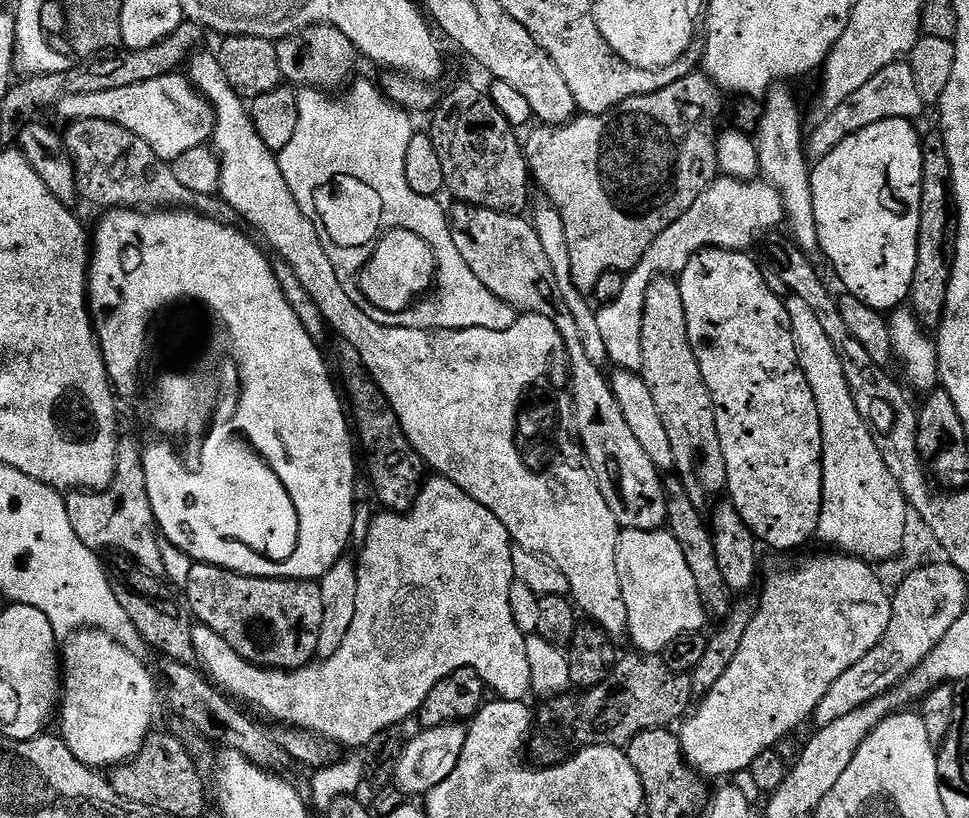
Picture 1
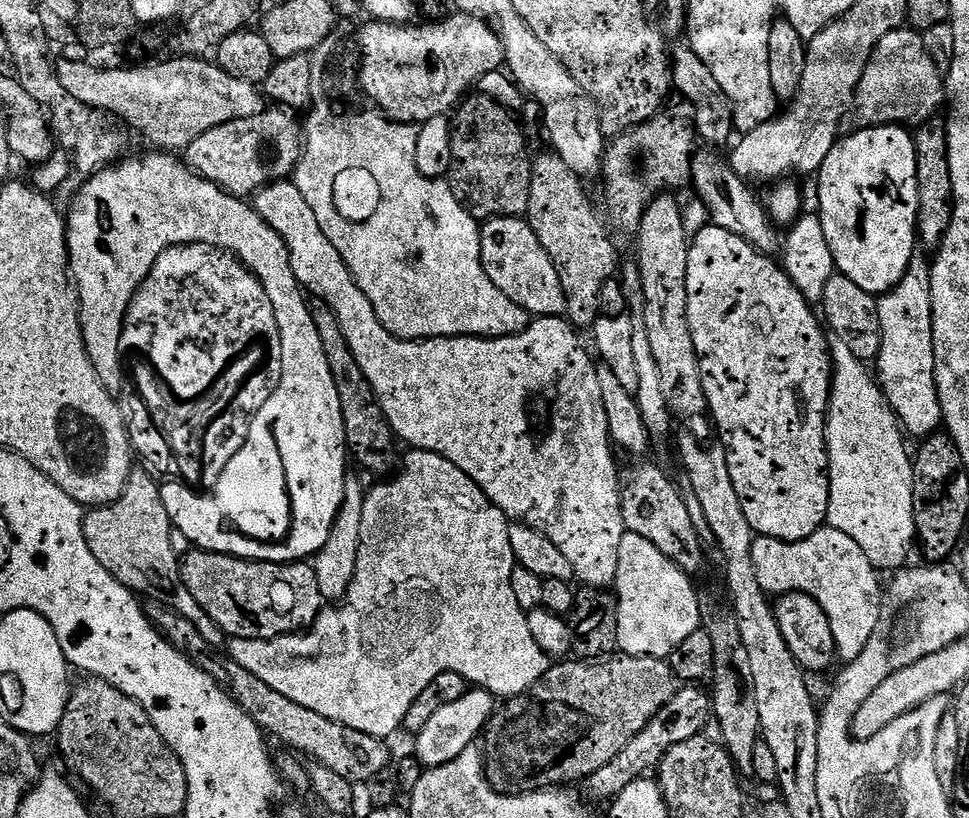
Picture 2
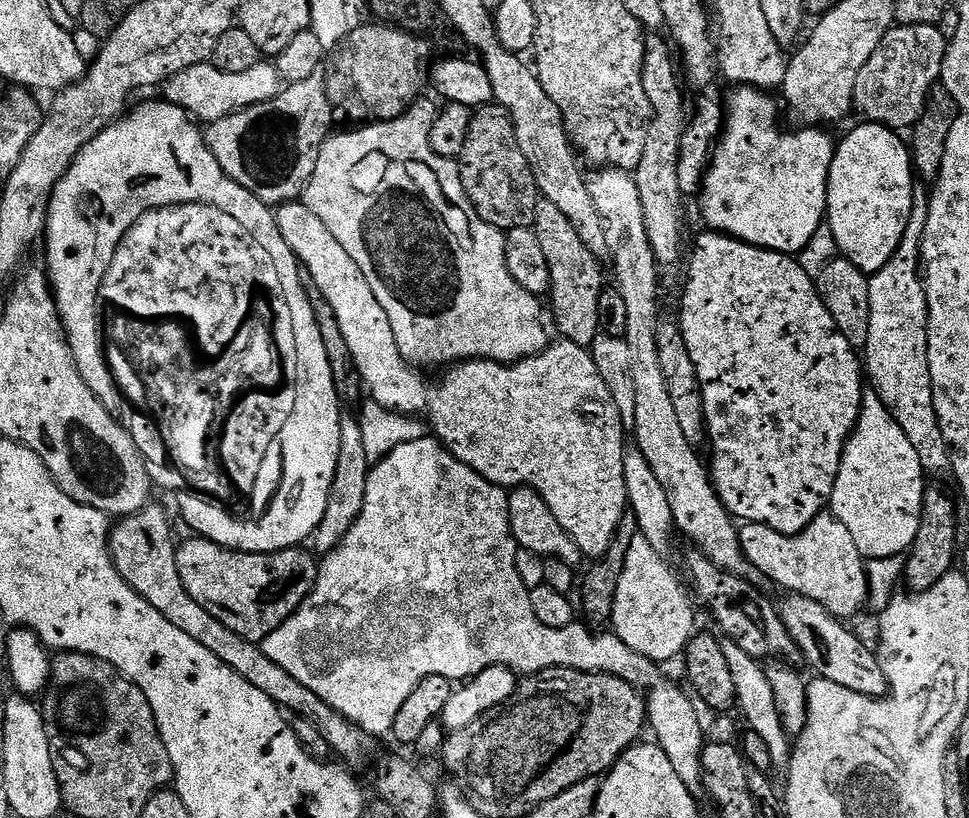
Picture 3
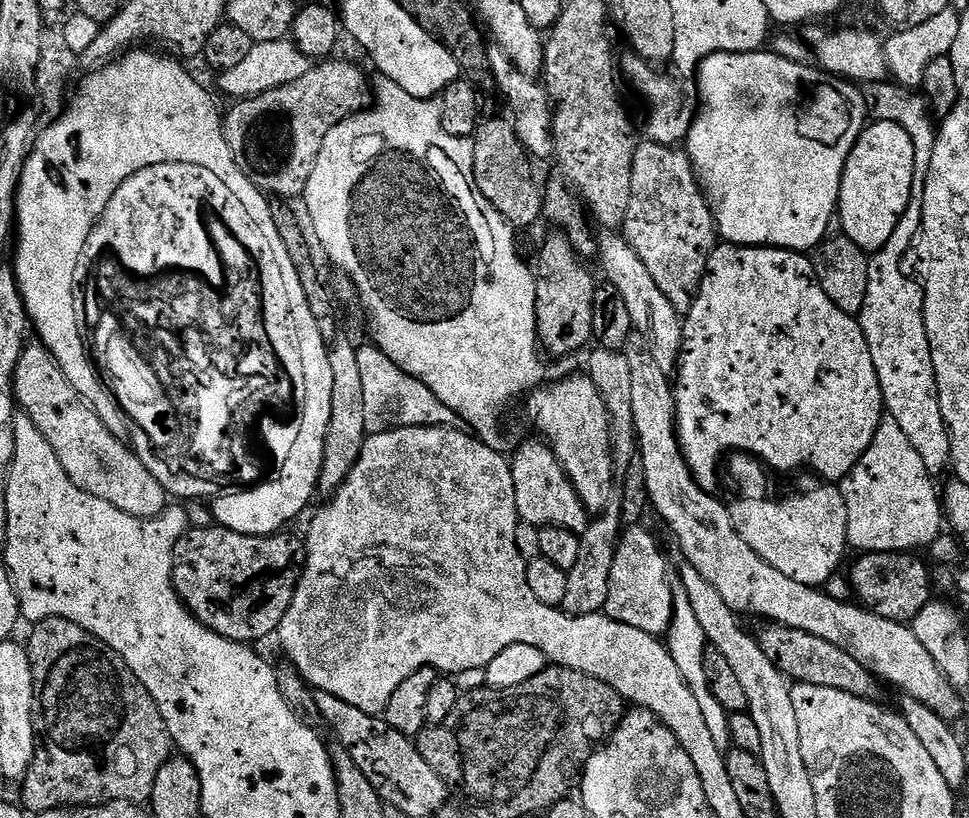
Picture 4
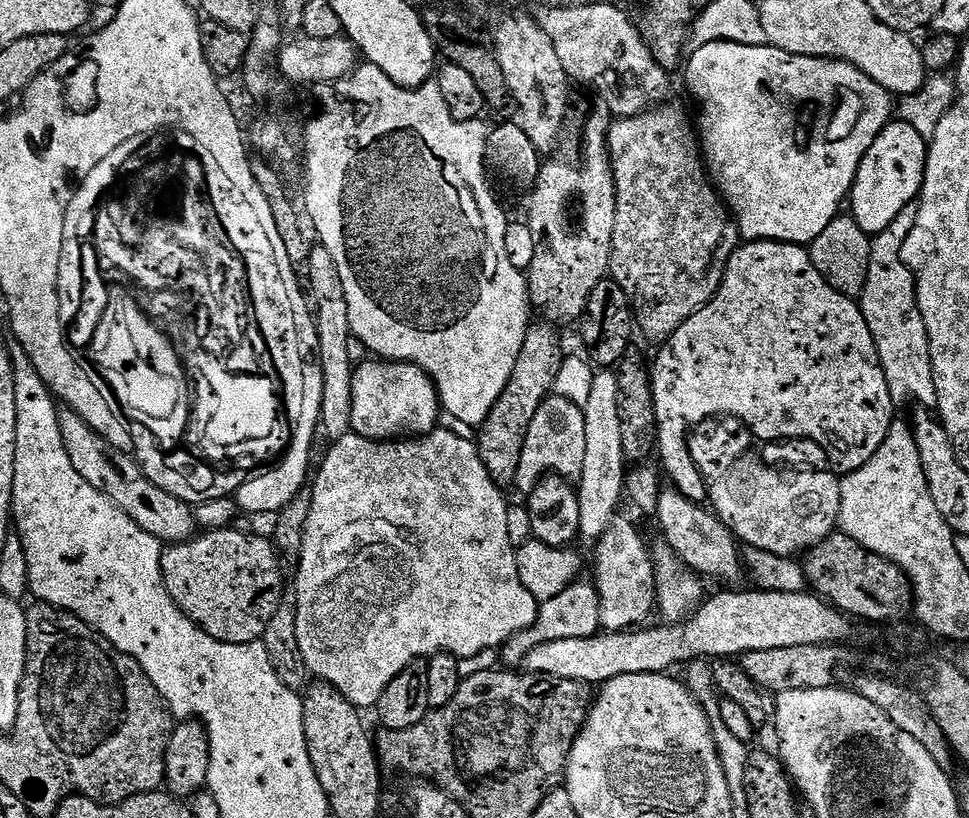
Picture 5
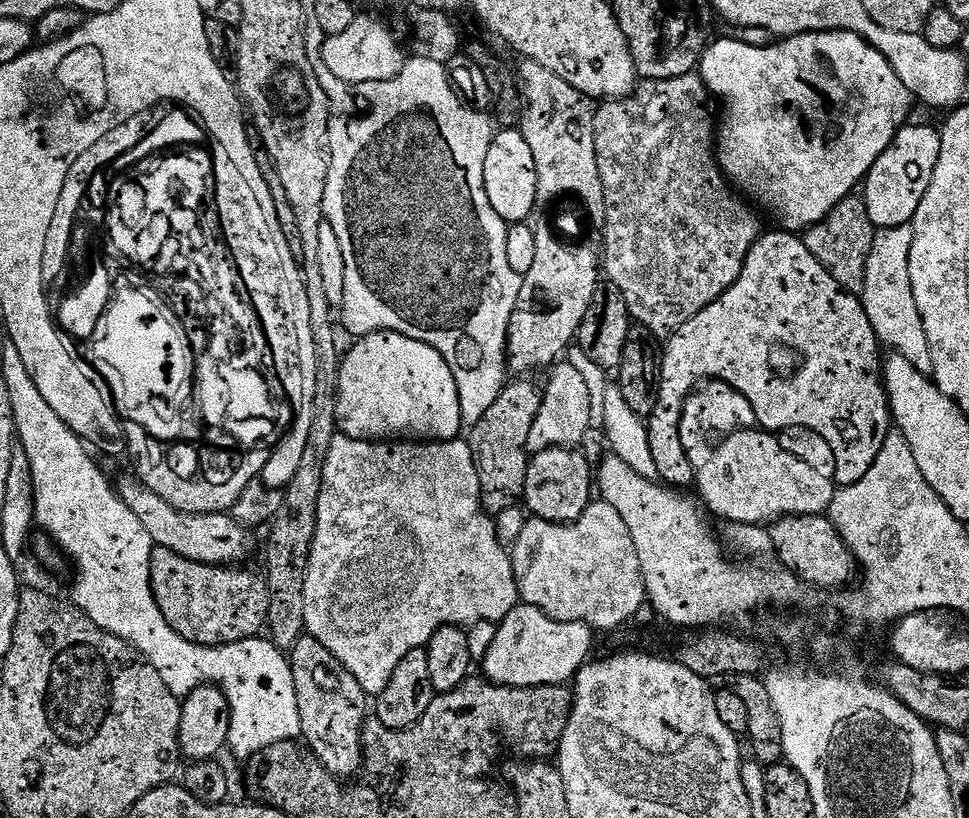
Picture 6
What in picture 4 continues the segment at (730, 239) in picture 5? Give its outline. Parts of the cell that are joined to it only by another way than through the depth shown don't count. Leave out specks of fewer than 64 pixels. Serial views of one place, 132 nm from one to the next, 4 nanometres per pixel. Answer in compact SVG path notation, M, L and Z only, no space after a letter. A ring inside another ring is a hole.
M649 142L637 143L632 194L622 235L634 254L642 258L646 270L650 270L650 278L658 282L658 290L670 298L676 311L691 312L704 280L704 271L708 269L708 259L716 249L718 233L712 208L704 198L687 151Z

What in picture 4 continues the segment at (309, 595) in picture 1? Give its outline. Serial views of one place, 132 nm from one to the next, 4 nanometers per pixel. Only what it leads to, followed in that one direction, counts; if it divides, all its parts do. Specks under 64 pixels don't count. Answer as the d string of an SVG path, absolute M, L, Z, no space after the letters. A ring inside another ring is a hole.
M193 527L191 532L179 541L173 554L172 582L184 602L184 607L205 624L211 632L225 636L227 640L256 642L275 633L283 622L288 607L300 584L300 575L304 573L304 562L308 559L305 541L296 536L273 534L271 536L251 536L238 534L229 528Z

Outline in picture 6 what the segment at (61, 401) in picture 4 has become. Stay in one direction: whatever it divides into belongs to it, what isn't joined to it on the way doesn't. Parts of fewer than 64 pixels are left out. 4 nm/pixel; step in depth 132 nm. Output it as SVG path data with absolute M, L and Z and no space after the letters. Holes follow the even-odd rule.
M139 479L124 481L118 486L120 500L130 508L131 513L142 522L149 538L158 548L169 548L182 558L190 558L203 564L225 566L244 562L248 556L249 529L232 518L227 511L216 513L184 513L152 493Z

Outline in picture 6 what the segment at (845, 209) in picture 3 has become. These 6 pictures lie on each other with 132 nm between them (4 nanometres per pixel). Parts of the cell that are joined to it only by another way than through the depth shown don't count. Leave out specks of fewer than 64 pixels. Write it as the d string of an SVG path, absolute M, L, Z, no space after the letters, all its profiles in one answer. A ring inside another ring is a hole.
M912 122L896 133L862 184L862 199L875 228L897 228L912 223L930 186L934 166L938 166L939 153L940 133L935 127L927 128L924 124Z

